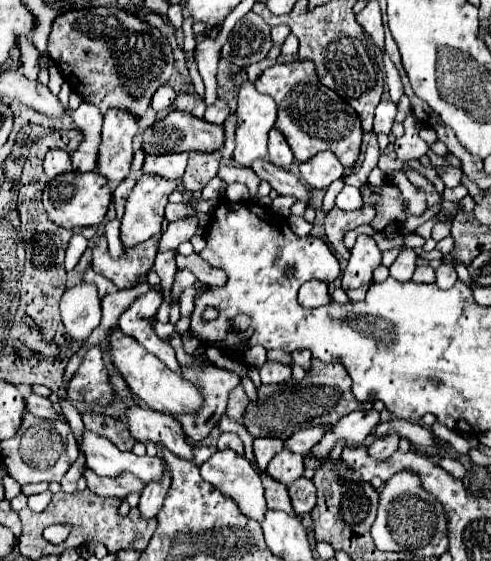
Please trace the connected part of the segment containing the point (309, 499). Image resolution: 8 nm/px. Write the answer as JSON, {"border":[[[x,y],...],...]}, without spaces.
{"border":[[[300,477],[298,481],[294,481],[294,485],[288,491],[290,491],[290,499],[296,515],[312,511],[312,507],[316,505],[316,487],[310,479]]]}

